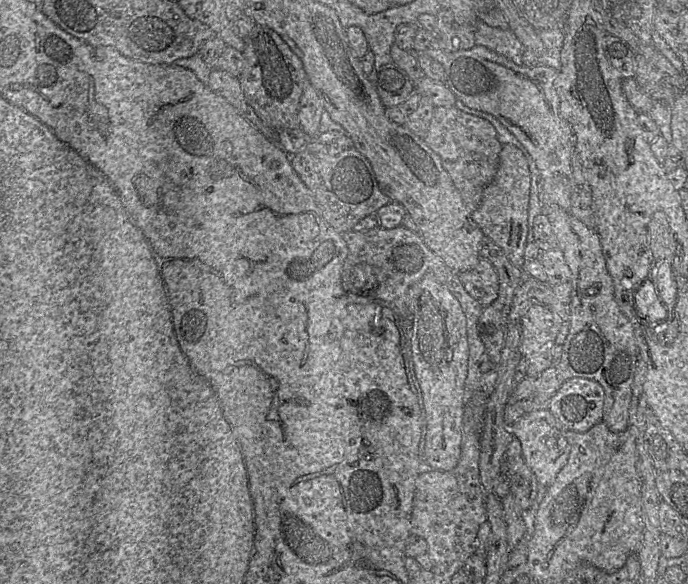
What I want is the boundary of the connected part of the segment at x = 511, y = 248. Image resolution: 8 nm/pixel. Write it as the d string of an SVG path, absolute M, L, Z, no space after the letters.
M512 144L502 146L499 167L493 181L486 186L478 208L471 214L473 221L505 253L514 267L522 272L527 243L527 224L531 173L522 152Z

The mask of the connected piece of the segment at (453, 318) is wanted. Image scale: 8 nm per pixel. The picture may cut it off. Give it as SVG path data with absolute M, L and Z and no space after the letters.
M424 276L420 281L411 286L411 288L409 289L409 308L412 319L412 334L410 337L411 352L409 355L405 347L405 354L407 363L410 366L410 372L414 376L414 378L416 378L422 394L424 420L425 420L424 459L426 463L431 466L432 469L440 471L449 471L452 470L454 467L456 467L461 455L463 417L464 417L463 396L468 365L468 341L466 334L466 318L460 303L448 289L446 284L440 283L433 276Z

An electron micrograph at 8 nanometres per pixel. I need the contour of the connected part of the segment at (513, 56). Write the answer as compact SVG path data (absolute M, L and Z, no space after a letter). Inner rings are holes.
M479 19L476 23L475 44L503 55L517 65L523 65L525 48L510 29L493 28Z

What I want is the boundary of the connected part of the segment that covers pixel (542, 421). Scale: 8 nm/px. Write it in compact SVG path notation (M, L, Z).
M548 408L524 413L509 428L520 440L524 461L535 474L538 484L551 486L569 459L570 446L565 437L565 431L568 429L562 426Z

